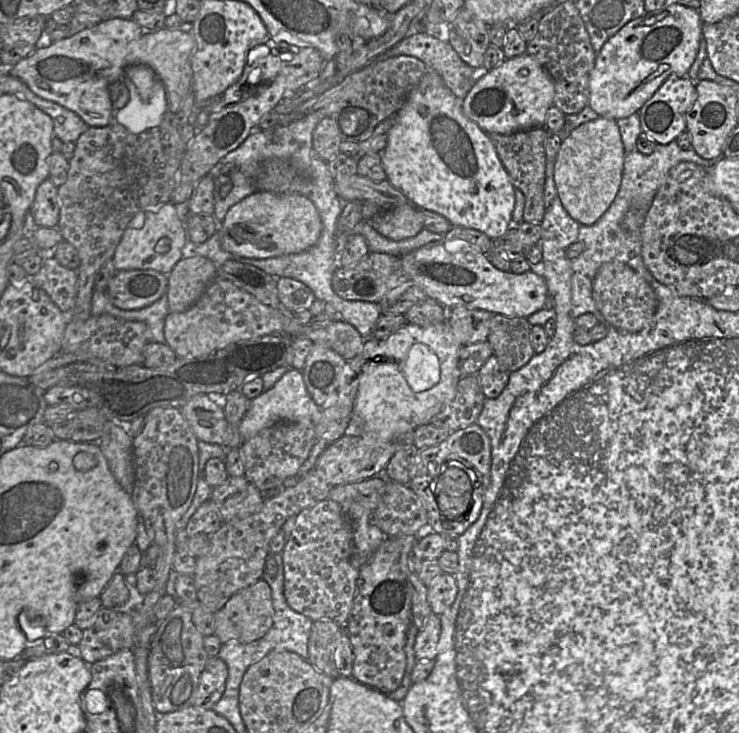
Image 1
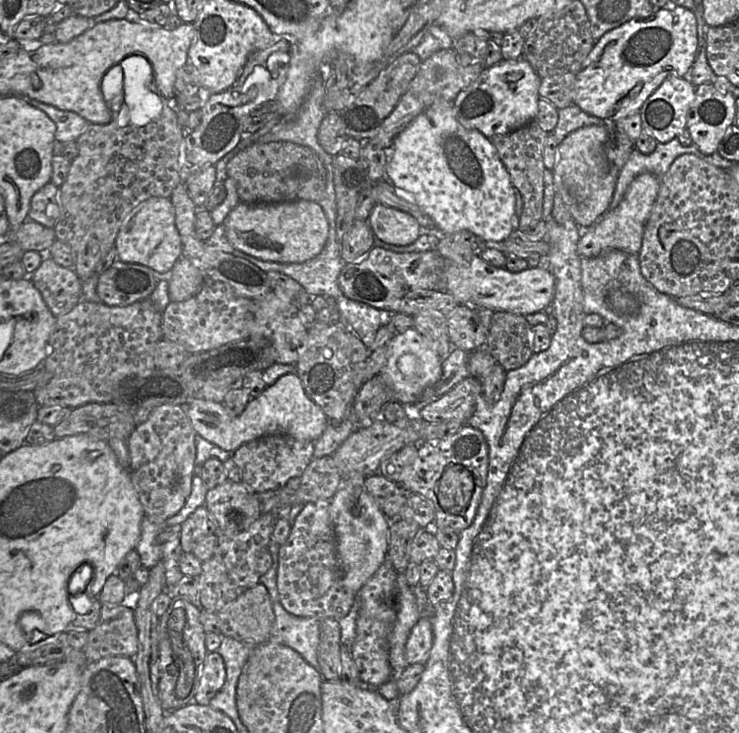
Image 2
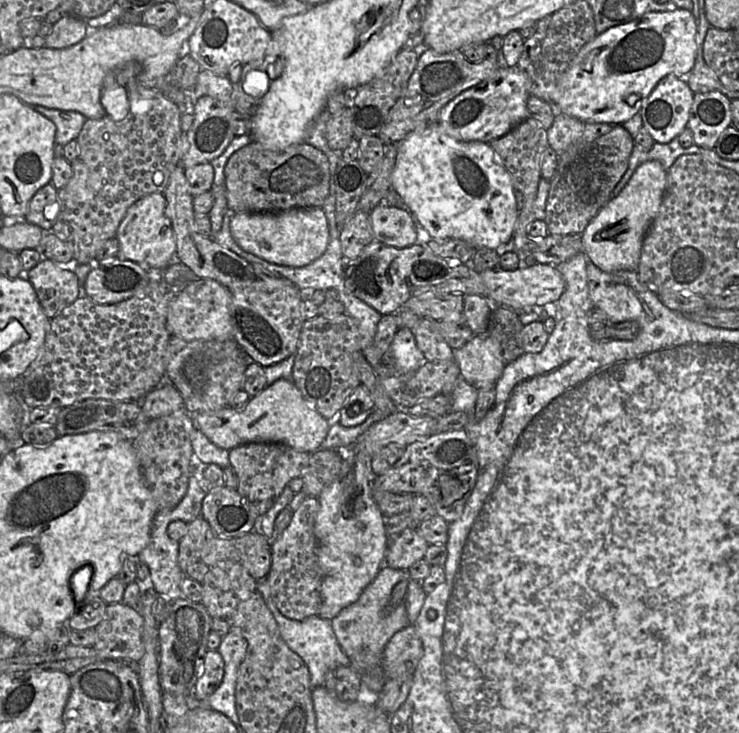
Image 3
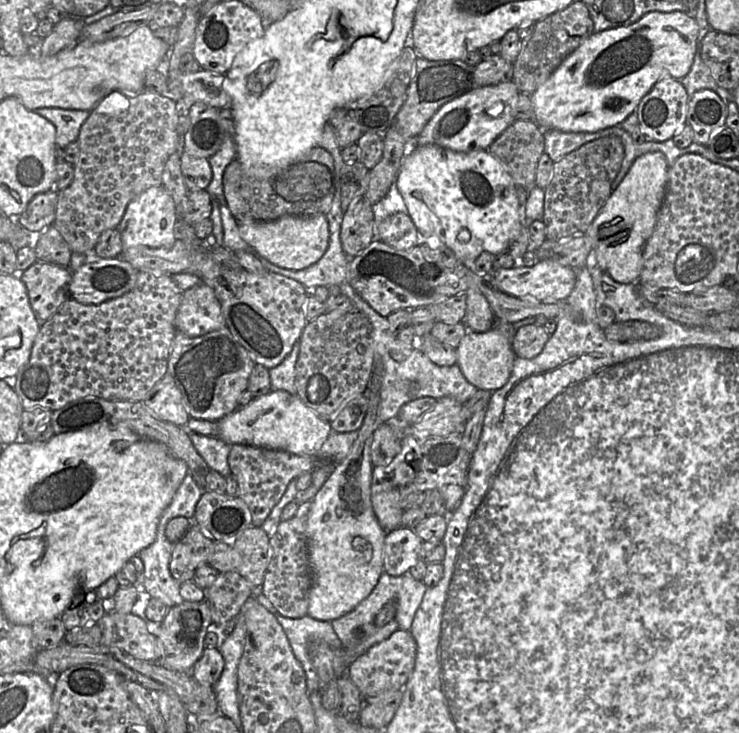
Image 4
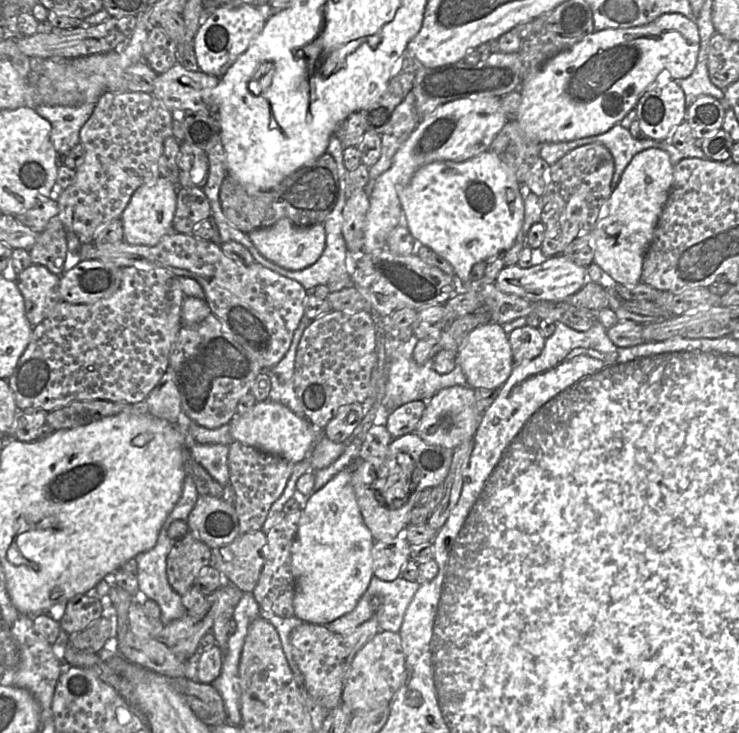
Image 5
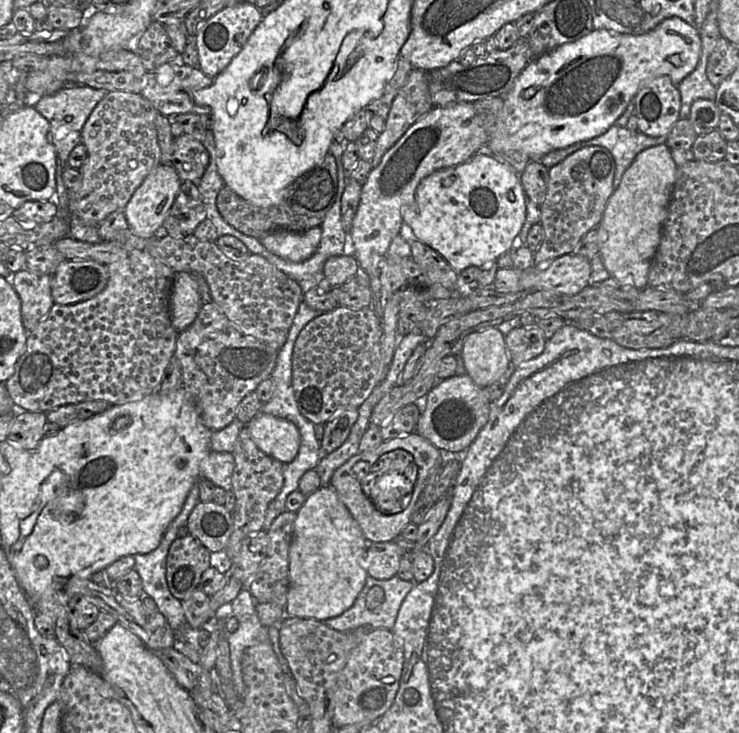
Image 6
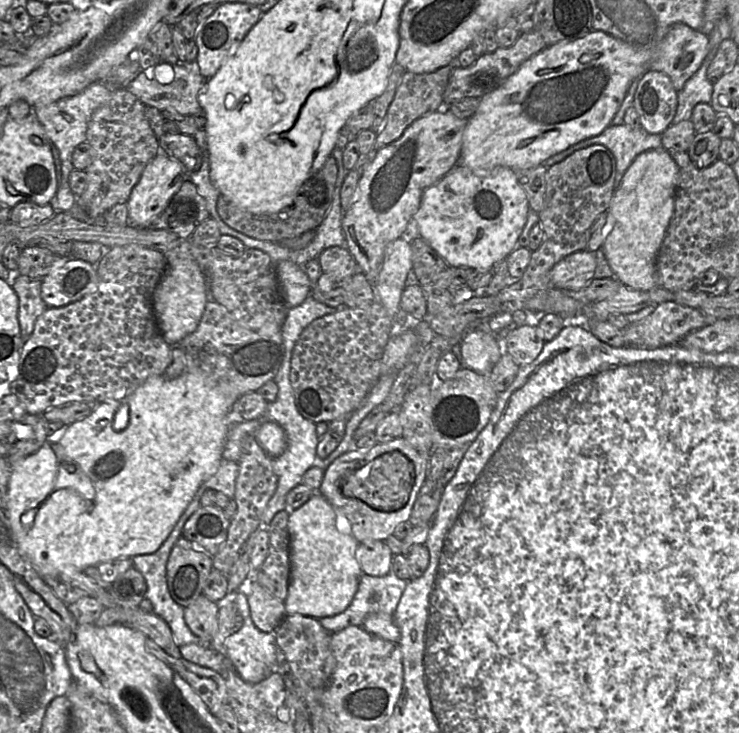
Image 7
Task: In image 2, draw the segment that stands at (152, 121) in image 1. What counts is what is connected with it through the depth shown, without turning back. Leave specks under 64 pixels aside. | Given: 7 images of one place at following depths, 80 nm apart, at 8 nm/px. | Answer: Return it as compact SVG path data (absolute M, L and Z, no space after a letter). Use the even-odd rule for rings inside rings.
M133 55L125 58L120 65L123 75L123 100L129 110L129 124L137 127L144 126L161 115L164 106L163 99L167 98L163 97L155 87L152 68L147 59ZM136 59L141 62L142 66L133 65L130 74L125 73L124 68Z

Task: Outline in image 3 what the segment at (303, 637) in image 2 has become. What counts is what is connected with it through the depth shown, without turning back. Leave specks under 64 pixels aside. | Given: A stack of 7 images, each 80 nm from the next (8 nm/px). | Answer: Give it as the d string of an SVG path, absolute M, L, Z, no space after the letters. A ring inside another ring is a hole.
M267 576L257 580L256 590L261 593L265 603L272 612L282 639L307 665L311 677L311 686L313 688L323 686L325 676L329 671L335 671L338 667L350 665L350 659L340 647L330 620L323 619L319 616L310 616L304 620L293 620L285 617L279 611L271 597L271 589Z

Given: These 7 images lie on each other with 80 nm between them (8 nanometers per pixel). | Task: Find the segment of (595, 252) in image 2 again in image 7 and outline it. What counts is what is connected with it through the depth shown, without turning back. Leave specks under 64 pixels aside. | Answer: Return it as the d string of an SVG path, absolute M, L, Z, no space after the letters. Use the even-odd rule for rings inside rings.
M664 148L639 154L626 170L620 186L614 191L607 211L602 249L614 277L634 290L649 292L657 287L657 256L674 214L675 194L680 168Z

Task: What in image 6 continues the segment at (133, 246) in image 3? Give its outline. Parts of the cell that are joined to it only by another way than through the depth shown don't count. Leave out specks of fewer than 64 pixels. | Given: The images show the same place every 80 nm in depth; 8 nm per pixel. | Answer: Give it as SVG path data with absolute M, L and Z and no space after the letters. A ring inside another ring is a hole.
M160 162L142 181L124 207L129 229L142 238L154 238L162 232L162 225L180 190L182 180L171 163Z

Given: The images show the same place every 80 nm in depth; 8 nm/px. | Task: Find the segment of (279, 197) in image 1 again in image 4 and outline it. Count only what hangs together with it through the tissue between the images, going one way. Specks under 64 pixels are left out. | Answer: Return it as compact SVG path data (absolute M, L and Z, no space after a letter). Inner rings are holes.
M284 215L271 221L250 221L239 224L241 238L271 263L290 270L302 270L324 255L329 244L329 225L326 215L311 217Z

